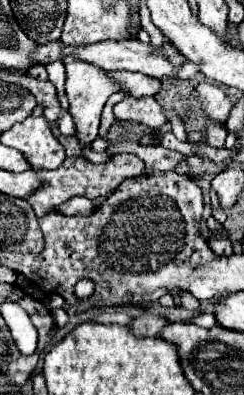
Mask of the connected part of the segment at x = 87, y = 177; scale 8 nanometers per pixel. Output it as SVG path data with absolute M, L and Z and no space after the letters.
M118 153L108 163L102 163L102 165L96 165L96 163L92 163L92 161L84 159L84 157L66 157L60 169L54 169L54 171L38 169L36 173L38 173L38 179L40 179L40 187L32 195L28 195L24 199L32 205L36 217L44 217L52 209L56 209L58 205L66 203L70 197L88 197L88 199L108 197L110 193L116 191L116 187L122 181L144 175L146 173L146 165L136 155Z

